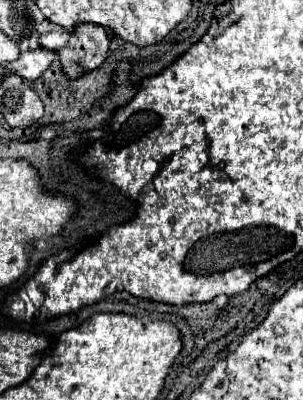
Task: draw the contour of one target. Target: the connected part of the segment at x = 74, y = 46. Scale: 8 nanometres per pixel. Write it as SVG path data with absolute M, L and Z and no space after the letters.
M93 23L77 27L71 33L67 45L63 45L57 51L65 77L69 81L75 81L83 73L97 69L107 55L107 47L109 47L107 31L101 31L101 27L93 27Z

